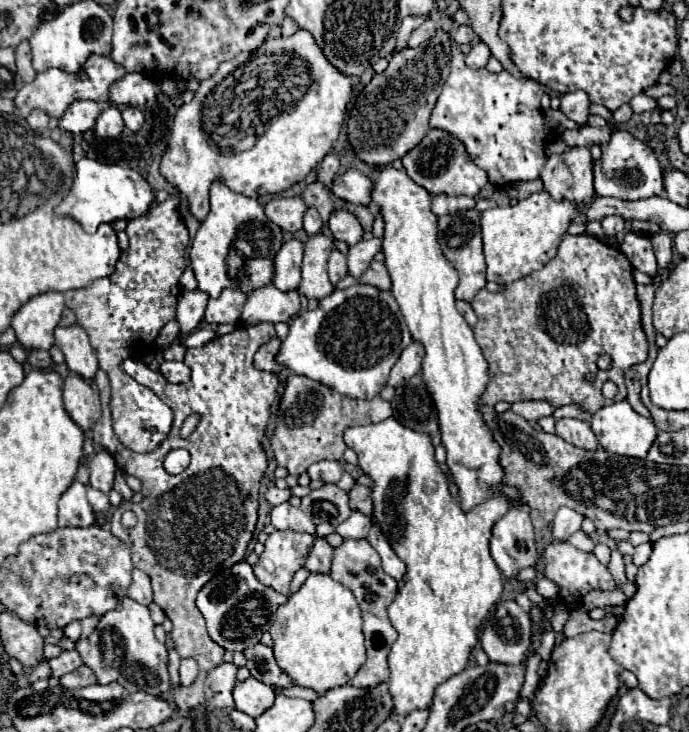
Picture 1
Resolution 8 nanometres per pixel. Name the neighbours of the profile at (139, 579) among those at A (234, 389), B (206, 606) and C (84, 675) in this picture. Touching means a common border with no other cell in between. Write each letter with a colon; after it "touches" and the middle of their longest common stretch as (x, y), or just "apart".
A: touches (149, 579)
B: apart
C: apart

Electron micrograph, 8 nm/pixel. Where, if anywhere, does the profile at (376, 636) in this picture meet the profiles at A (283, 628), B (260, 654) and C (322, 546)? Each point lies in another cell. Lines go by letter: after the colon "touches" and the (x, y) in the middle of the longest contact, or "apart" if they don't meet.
A: touches (361, 621)
B: apart
C: touches (330, 561)

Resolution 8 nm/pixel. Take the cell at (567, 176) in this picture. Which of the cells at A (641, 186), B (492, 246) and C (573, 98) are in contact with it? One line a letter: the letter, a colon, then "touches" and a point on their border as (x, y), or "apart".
A: touches (592, 179)
B: touches (557, 200)
C: apart

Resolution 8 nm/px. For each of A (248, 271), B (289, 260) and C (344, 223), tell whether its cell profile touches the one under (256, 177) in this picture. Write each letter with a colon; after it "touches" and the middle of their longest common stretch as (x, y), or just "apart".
A: touches (229, 189)
B: apart
C: apart

